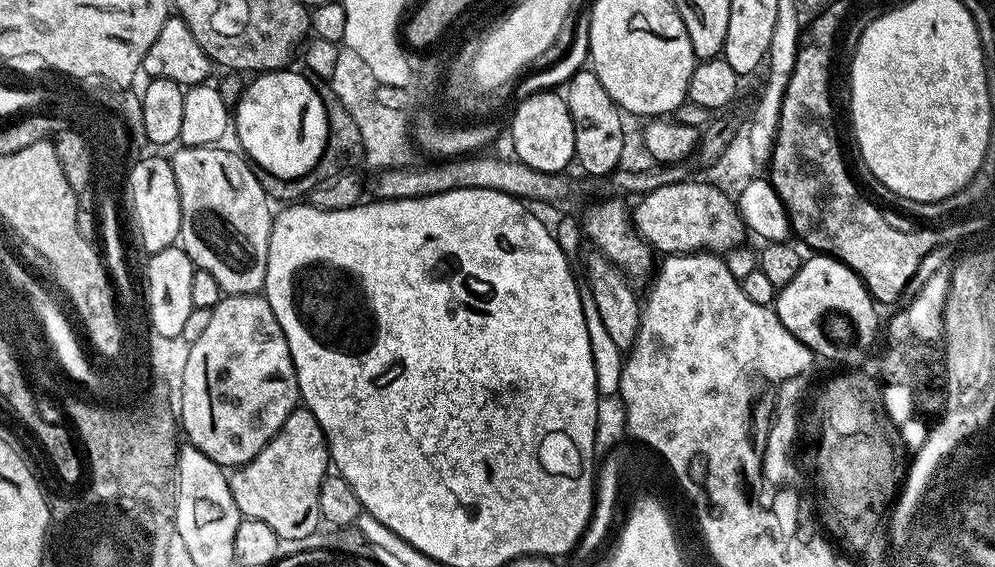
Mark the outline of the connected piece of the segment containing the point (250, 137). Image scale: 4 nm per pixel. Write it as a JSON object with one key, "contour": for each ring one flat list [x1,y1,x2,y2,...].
{"contour":[[290,71,253,75,234,107,234,136,236,132,239,151,246,154,257,169,286,180,307,175,328,147,329,109,303,71]]}

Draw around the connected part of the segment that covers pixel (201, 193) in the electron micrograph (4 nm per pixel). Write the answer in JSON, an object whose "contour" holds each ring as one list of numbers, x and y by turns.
{"contour":[[180,146,176,150,176,153,171,153,170,159,174,170,174,182,178,182,178,198,182,210,179,247,184,249,197,269,206,271,218,282,221,293,230,296,259,293,266,278,274,208,271,208,273,205,269,197,255,178,253,165,243,155,235,151,227,152,224,146]]}

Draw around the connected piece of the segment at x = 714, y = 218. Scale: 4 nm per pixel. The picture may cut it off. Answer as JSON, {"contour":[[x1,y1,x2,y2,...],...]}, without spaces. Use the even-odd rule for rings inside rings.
{"contour":[[696,179,658,186,658,190,643,193,635,201,636,208,634,204,630,212,632,226,657,253,670,256,680,256,683,252,728,254,746,237,737,201,715,183,703,184]]}

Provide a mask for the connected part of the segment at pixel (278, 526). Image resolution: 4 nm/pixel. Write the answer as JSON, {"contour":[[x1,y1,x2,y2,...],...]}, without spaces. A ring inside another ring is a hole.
{"contour":[[298,406,289,414,286,422,282,422,275,438,249,464,243,464,229,475,228,485,241,517,266,522,266,526,270,526,270,530,274,530,274,534,278,534,281,540,304,542,307,536,315,537,321,527,318,490,322,490,322,482,329,472,328,439,324,437,322,426,318,426,318,418,314,418,309,408]]}

